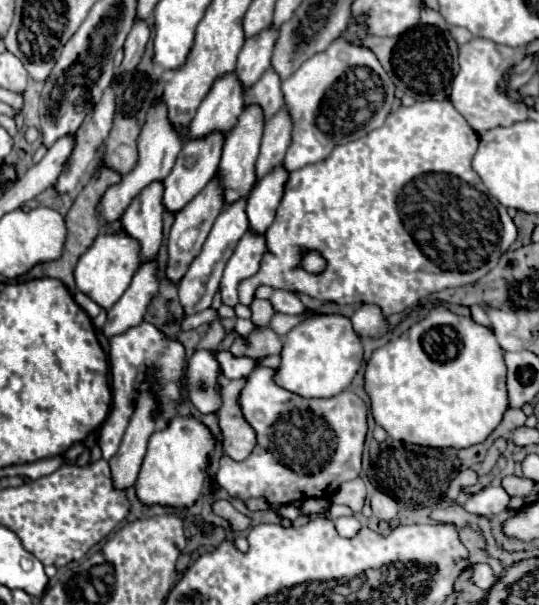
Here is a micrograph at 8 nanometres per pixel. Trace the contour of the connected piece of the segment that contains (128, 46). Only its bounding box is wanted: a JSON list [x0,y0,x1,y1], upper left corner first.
[120,19,150,73]

